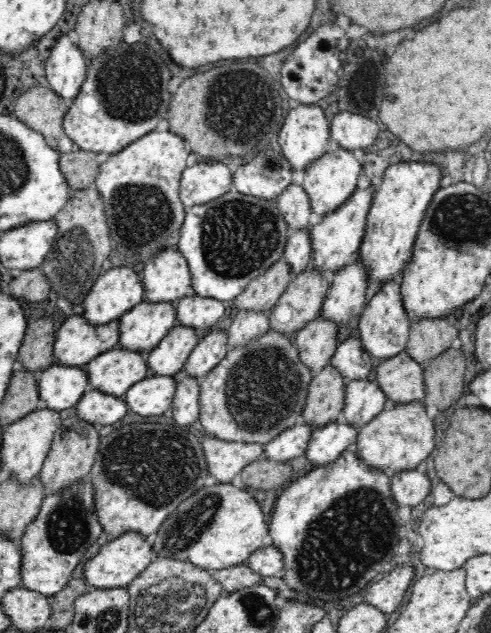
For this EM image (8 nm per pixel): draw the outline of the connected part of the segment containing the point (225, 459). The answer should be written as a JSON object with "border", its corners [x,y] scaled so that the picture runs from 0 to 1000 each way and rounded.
{"border":[[[411,684],[411,706],[426,749],[440,765],[468,765],[497,738],[534,720],[538,701],[468,700]]]}

